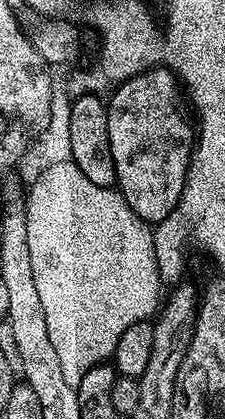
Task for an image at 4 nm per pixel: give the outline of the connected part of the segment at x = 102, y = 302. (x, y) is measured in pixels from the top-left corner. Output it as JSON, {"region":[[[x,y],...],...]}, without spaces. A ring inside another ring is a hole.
{"region":[[[73,160],[56,163],[48,167],[27,189],[25,203],[27,211],[27,247],[31,251],[31,271],[35,271],[35,288],[39,290],[39,300],[43,302],[43,315],[47,315],[47,335],[51,335],[51,344],[55,346],[55,355],[63,367],[63,376],[67,383],[76,386],[91,371],[91,367],[108,362],[115,351],[115,343],[119,343],[119,335],[131,327],[131,323],[149,321],[158,312],[159,302],[162,300],[163,282],[159,275],[159,267],[155,263],[155,236],[150,222],[139,219],[135,211],[123,199],[123,195],[116,188],[104,189],[91,183],[87,176],[75,165]]]}

